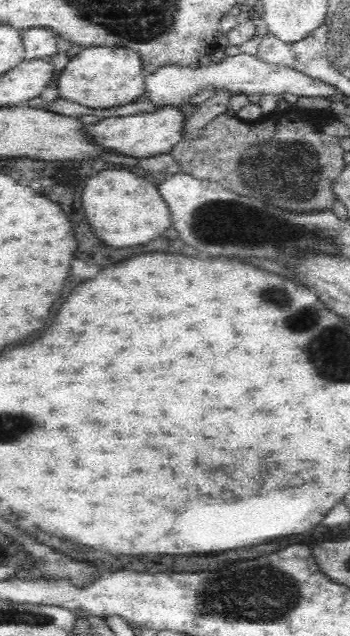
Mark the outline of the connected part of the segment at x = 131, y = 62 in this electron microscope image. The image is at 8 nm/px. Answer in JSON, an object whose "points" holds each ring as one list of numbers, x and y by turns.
{"points":[[84,48,65,66,58,78,58,94,61,98,88,108,118,108,134,104,146,92,143,64,134,50,129,48]]}

